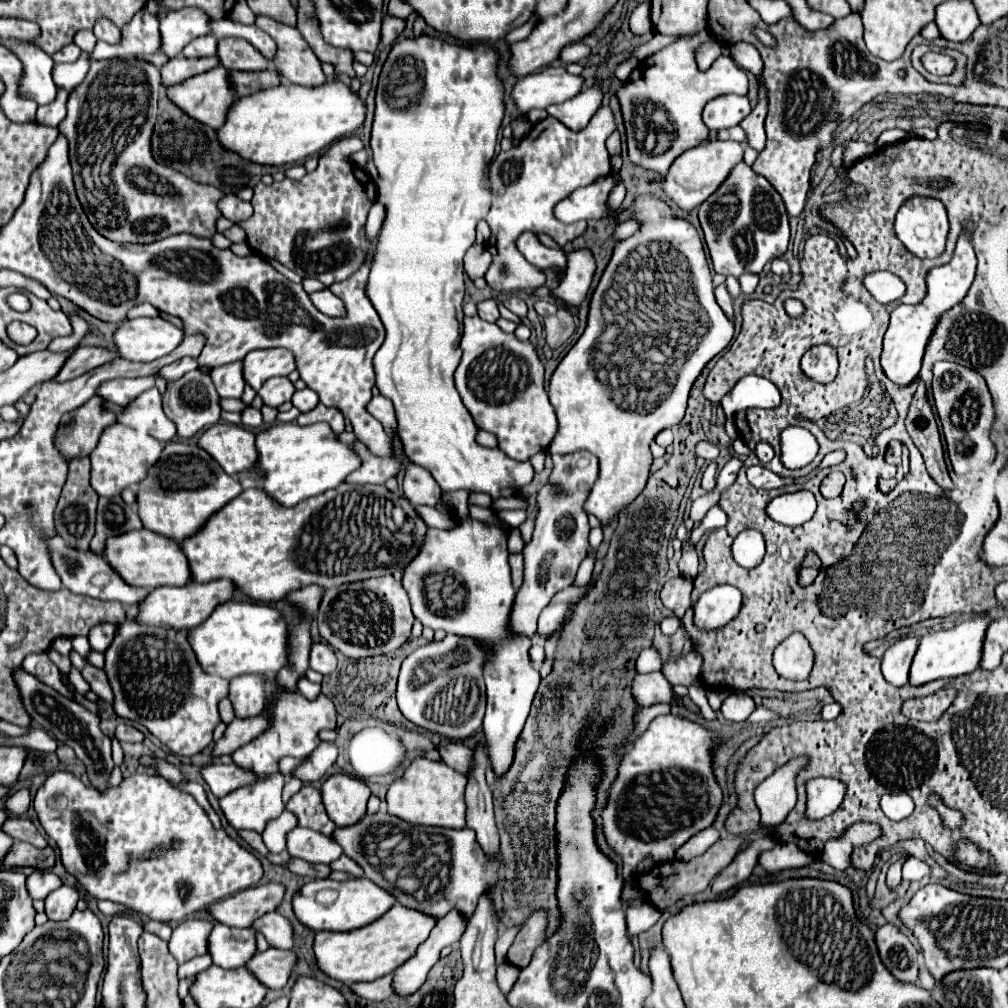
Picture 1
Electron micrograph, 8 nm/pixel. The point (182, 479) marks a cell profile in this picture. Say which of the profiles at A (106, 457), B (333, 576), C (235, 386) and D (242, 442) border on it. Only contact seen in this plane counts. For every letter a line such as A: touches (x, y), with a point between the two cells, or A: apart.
A: touches (152, 464)
B: touches (211, 515)
C: apart
D: touches (215, 460)

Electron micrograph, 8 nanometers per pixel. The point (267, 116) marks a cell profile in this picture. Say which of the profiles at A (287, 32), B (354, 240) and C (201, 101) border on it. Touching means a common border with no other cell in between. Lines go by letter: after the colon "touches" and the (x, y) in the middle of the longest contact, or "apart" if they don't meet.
A: touches (303, 85)
B: touches (336, 140)
C: touches (226, 114)

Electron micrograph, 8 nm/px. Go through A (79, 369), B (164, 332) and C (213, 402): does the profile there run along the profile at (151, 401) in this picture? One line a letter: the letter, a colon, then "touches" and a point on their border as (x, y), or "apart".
A: apart
B: apart
C: touches (167, 416)

